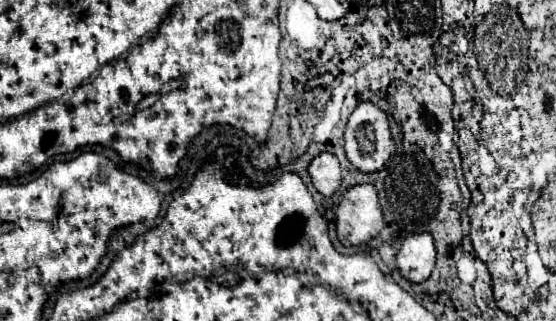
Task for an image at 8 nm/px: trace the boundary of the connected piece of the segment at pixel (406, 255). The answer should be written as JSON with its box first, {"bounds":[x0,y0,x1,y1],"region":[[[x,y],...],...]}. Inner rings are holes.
{"bounds":[396,232,436,284],"region":[[[428,232],[410,234],[406,236],[396,254],[396,268],[408,282],[420,284],[430,278],[434,260],[436,260],[434,238]]]}

